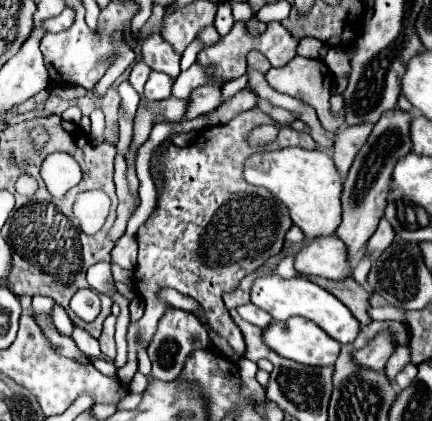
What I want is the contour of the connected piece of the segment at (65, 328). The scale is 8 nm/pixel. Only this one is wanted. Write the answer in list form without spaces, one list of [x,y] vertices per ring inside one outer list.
[[[58,304],[54,305],[53,322],[61,334],[71,337],[73,324],[66,311],[61,306],[58,306]]]

